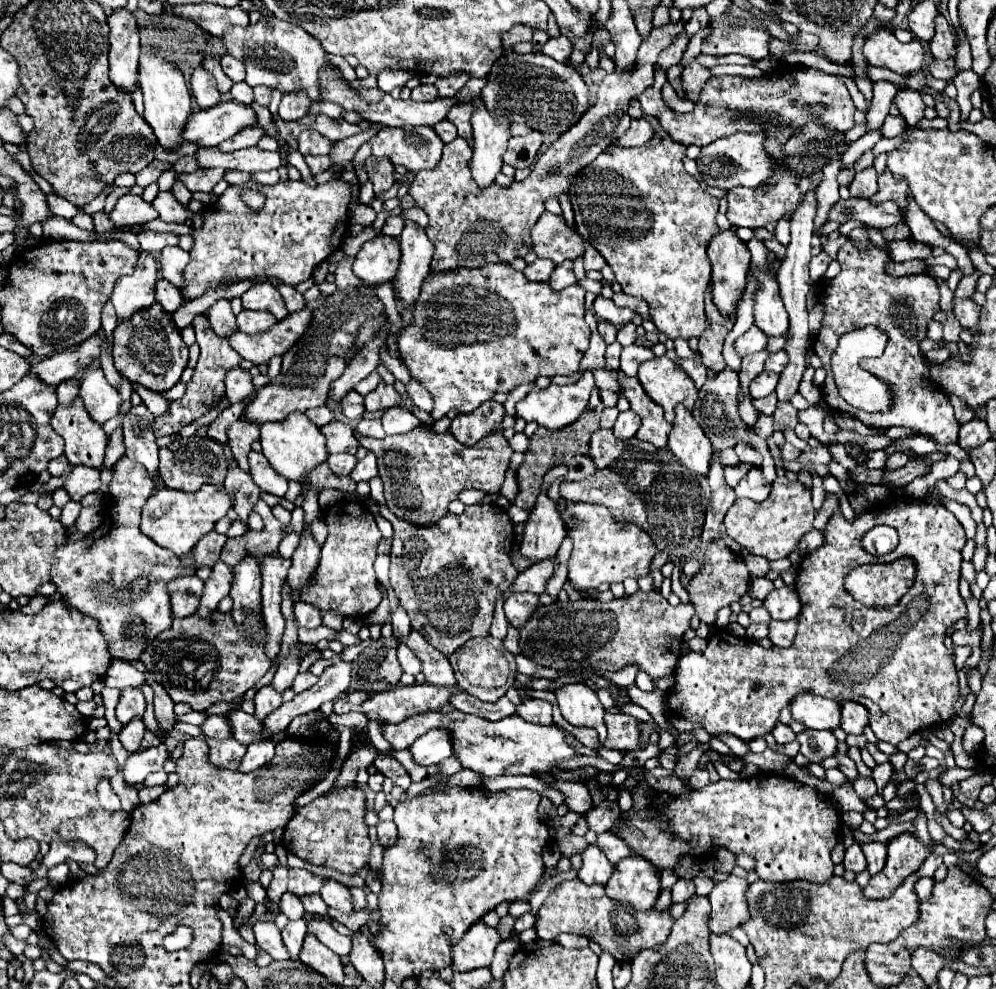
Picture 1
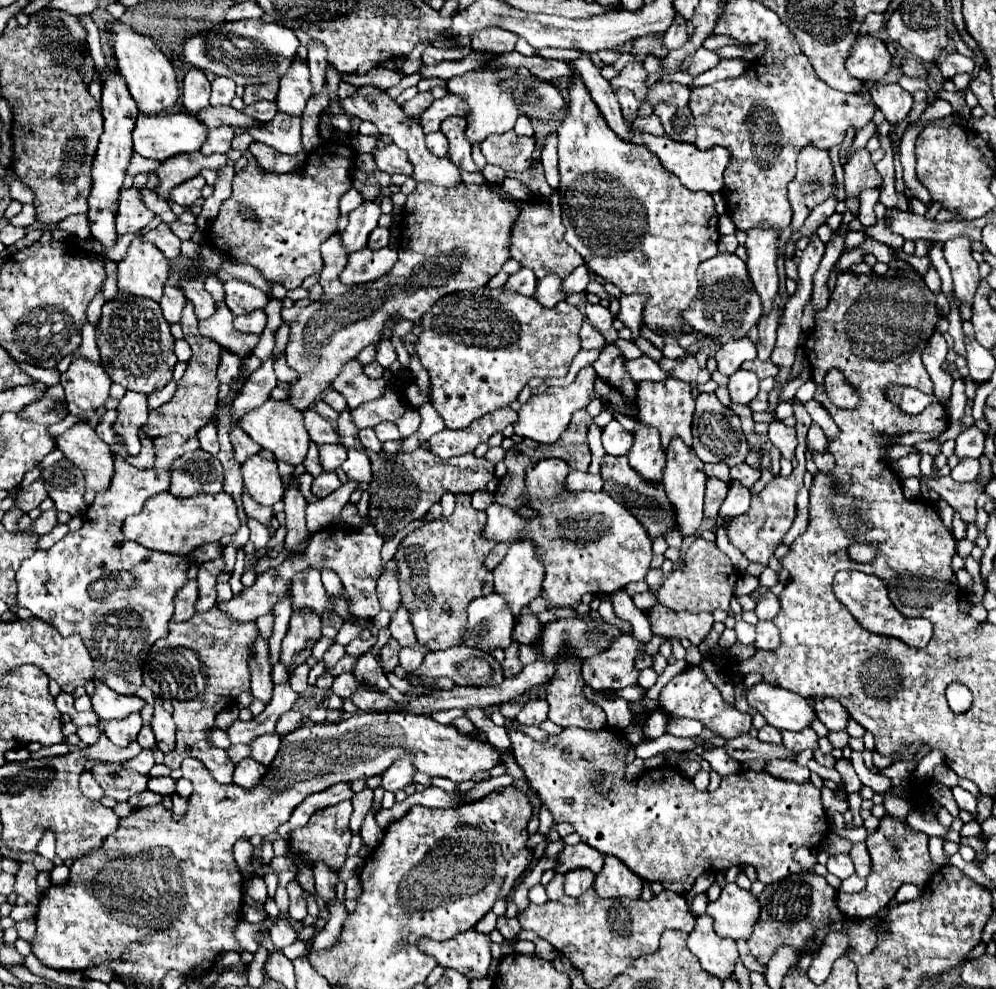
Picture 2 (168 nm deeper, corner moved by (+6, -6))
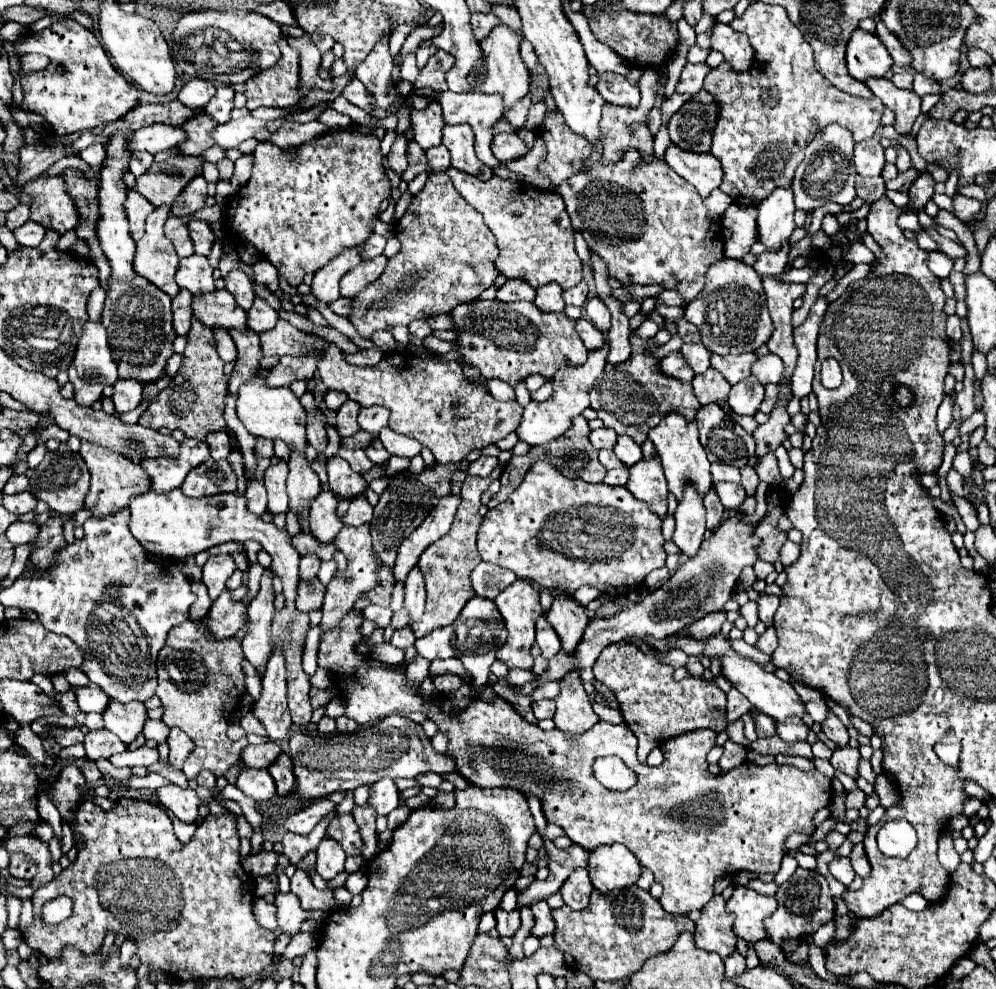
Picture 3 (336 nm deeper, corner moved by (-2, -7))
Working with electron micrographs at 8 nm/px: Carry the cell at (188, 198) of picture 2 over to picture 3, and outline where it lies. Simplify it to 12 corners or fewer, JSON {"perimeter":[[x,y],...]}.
{"perimeter":[[194,177],[172,203],[172,215],[190,217],[208,197],[206,179]]}

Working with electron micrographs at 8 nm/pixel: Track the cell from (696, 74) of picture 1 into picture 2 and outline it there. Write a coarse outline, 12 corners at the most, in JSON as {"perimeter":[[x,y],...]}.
{"perimeter":[[656,82],[648,92],[652,106],[660,100],[686,106],[690,88],[678,82]]}

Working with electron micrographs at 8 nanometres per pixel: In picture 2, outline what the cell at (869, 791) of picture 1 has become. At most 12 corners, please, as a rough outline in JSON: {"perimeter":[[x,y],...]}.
{"perimeter":[[846,758],[836,762],[848,794],[860,792],[862,782]]}

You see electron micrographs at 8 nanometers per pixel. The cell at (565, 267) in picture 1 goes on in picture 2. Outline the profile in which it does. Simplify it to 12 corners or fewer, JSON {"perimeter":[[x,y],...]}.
{"perimeter":[[548,274],[536,286],[534,298],[546,308],[566,300],[562,278]]}

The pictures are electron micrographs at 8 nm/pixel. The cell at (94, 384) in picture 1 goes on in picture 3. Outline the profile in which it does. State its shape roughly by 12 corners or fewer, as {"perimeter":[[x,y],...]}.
{"perimeter":[[84,323],[68,367],[74,401],[90,407],[118,381],[102,323]]}

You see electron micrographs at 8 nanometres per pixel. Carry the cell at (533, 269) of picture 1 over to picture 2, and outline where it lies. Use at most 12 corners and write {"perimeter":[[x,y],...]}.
{"perimeter":[[522,268],[512,274],[506,288],[524,296],[536,290],[536,276]]}

